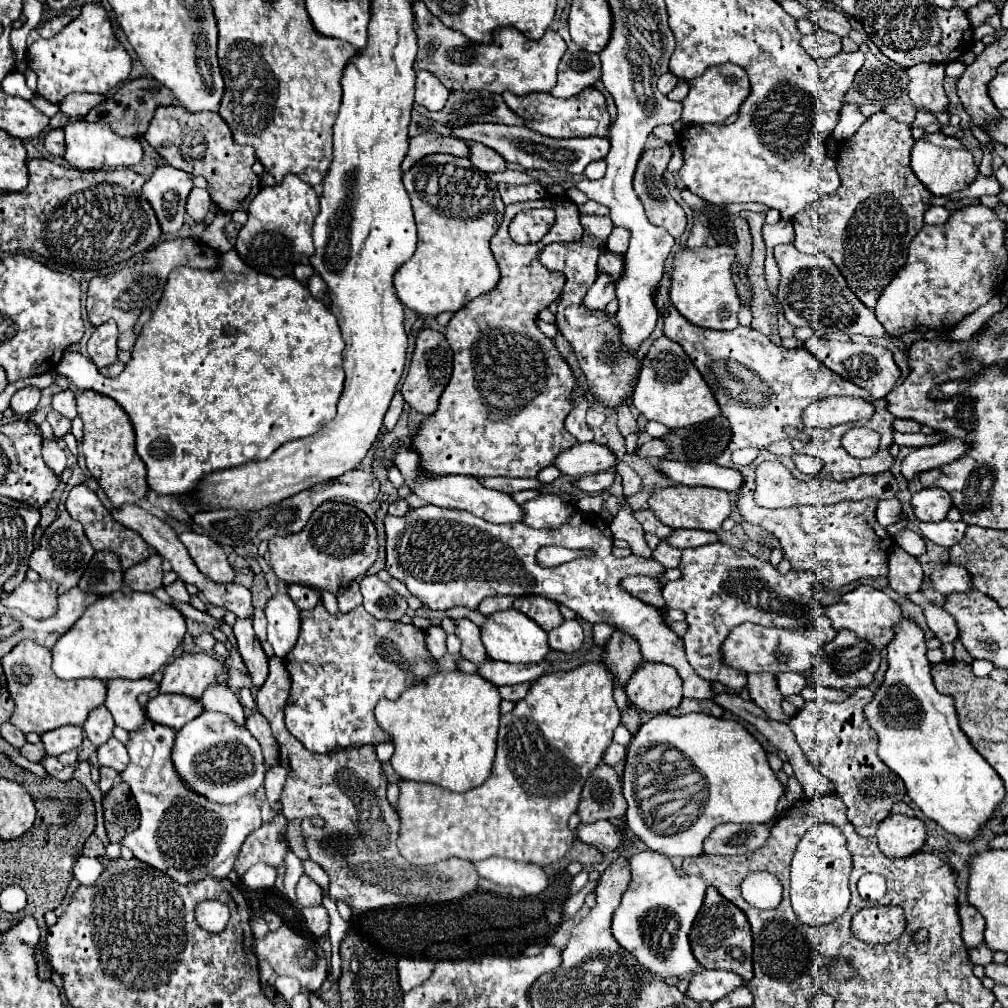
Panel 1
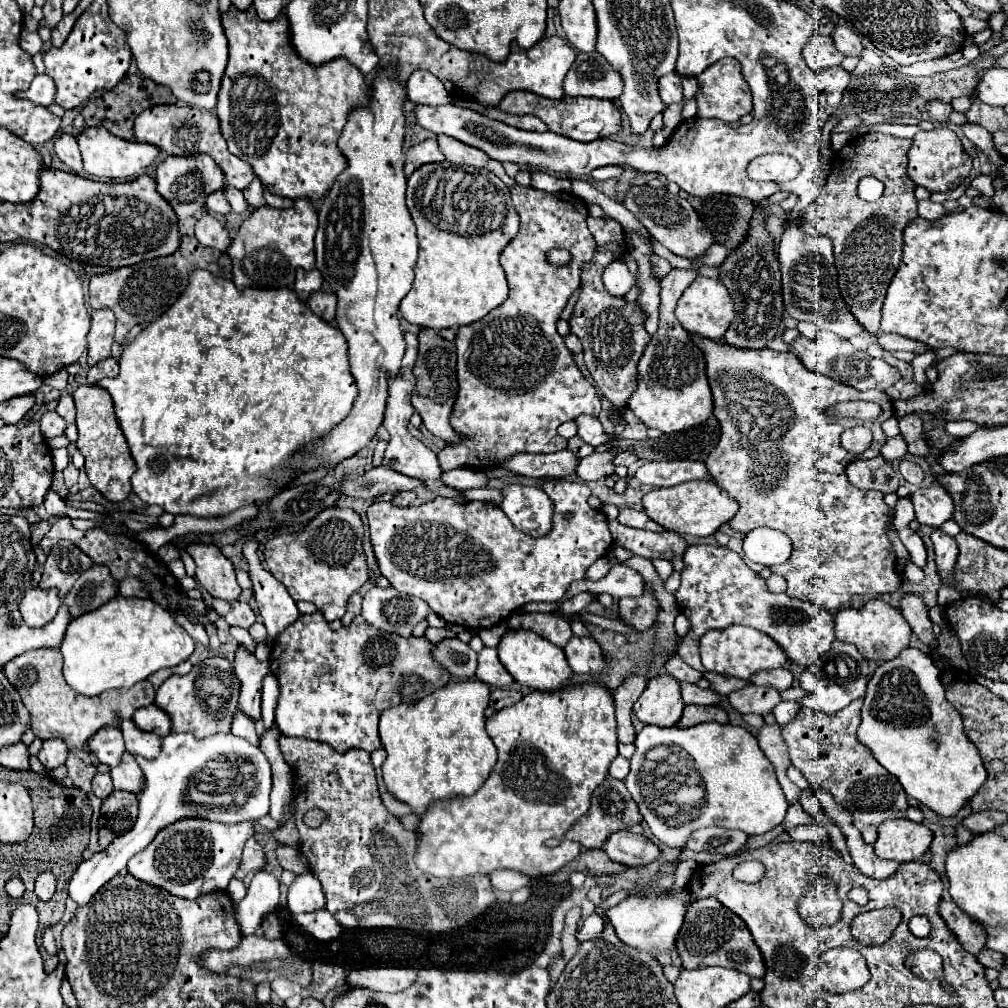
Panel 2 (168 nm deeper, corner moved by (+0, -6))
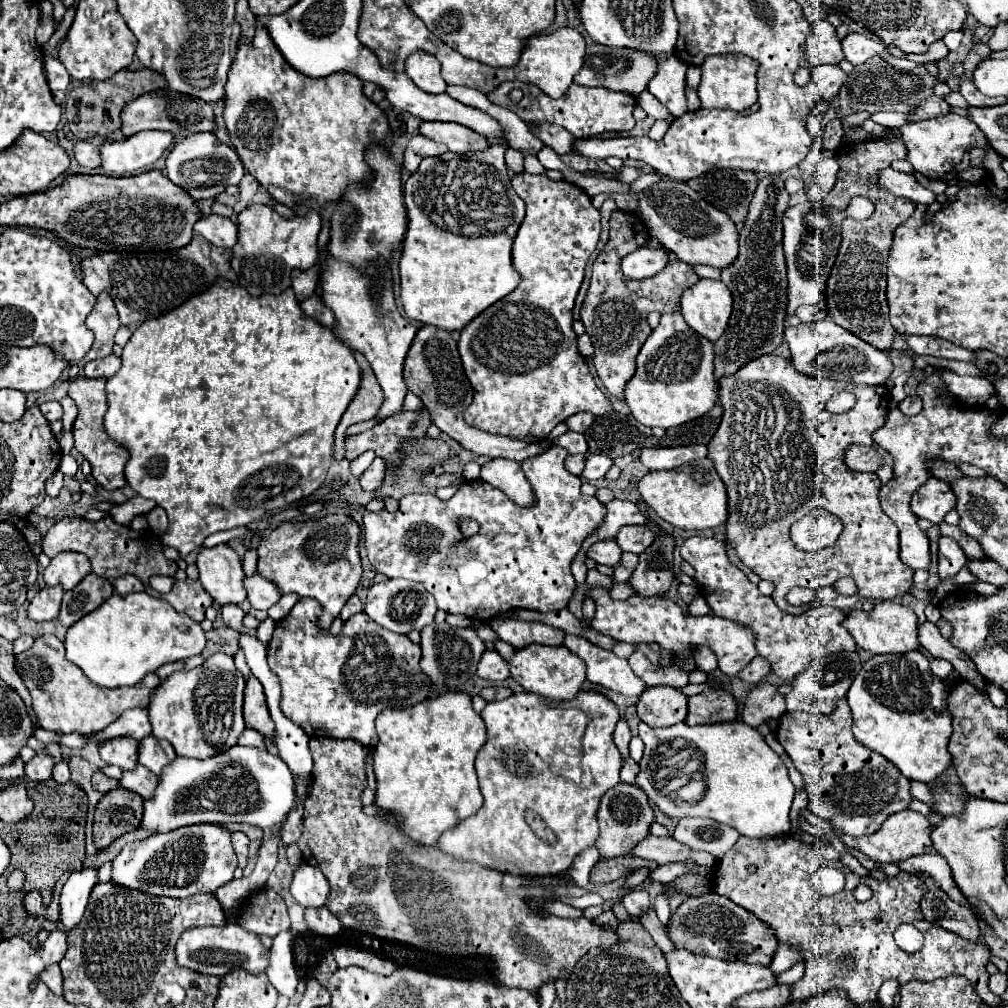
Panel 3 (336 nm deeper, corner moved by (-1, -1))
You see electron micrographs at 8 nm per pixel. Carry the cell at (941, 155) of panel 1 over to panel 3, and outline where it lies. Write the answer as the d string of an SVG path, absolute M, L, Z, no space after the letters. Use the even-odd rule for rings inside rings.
M955 113L907 123L903 127L899 127L899 131L907 145L907 161L913 165L915 171L921 171L923 175L927 175L931 179L939 179L945 173L953 171L961 163L961 157L969 149L975 147L975 143L987 143L987 137L971 119L955 115Z

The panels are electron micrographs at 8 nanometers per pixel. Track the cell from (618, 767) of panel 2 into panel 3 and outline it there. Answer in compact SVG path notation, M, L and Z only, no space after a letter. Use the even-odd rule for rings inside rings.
M627 759L627 761L623 763L623 769L621 769L621 781L633 785L637 773L639 773L639 765L637 765L633 759Z

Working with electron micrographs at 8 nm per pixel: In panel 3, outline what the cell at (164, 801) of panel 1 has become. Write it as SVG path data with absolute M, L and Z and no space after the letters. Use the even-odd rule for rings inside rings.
M189 825L169 833L157 833L129 843L111 861L111 883L161 897L185 899L197 893L215 893L233 879L237 857L231 847L231 831L219 825Z

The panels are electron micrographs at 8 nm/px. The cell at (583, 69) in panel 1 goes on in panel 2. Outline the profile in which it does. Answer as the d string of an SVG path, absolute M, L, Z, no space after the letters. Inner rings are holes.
M578 54L564 78L564 96L618 98L622 94L622 78L610 68L602 54Z

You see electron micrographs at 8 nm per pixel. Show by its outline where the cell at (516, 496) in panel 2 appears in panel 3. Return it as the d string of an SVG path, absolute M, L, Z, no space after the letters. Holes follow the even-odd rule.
M495 457L481 467L481 479L503 489L503 493L517 505L533 505L533 491L521 471L521 463Z

